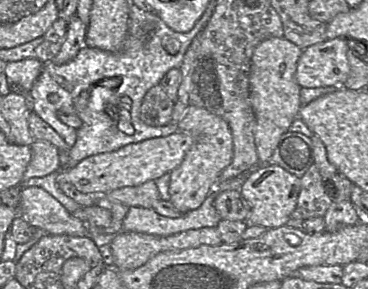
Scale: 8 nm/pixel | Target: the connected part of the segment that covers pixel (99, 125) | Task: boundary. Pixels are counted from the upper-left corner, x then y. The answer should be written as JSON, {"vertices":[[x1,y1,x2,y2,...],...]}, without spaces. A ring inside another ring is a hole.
{"vertices":[[120,84,116,89,112,89,108,85,95,85,88,95,87,92,82,92,80,97,75,99,76,113,82,121,81,126,77,129,77,139,75,144,69,149,67,153,62,153,62,169,71,168,85,158,119,150,120,148,129,144,138,143,147,139,156,137,166,137,170,134,178,132,178,125,170,123,162,127,149,126,145,124,140,118,140,112,136,112,133,116,133,106,130,110,130,123,133,126,134,132,127,134,121,131,117,126,119,120,119,104,123,96,123,84],[108,118,114,120,114,124]]}

